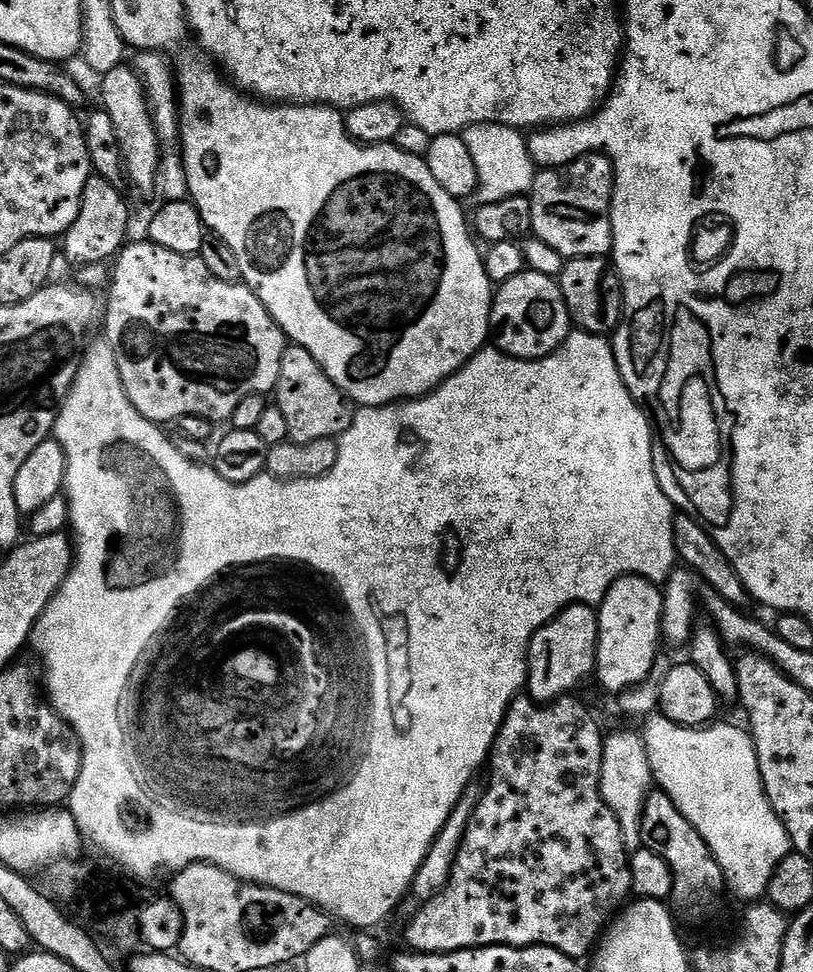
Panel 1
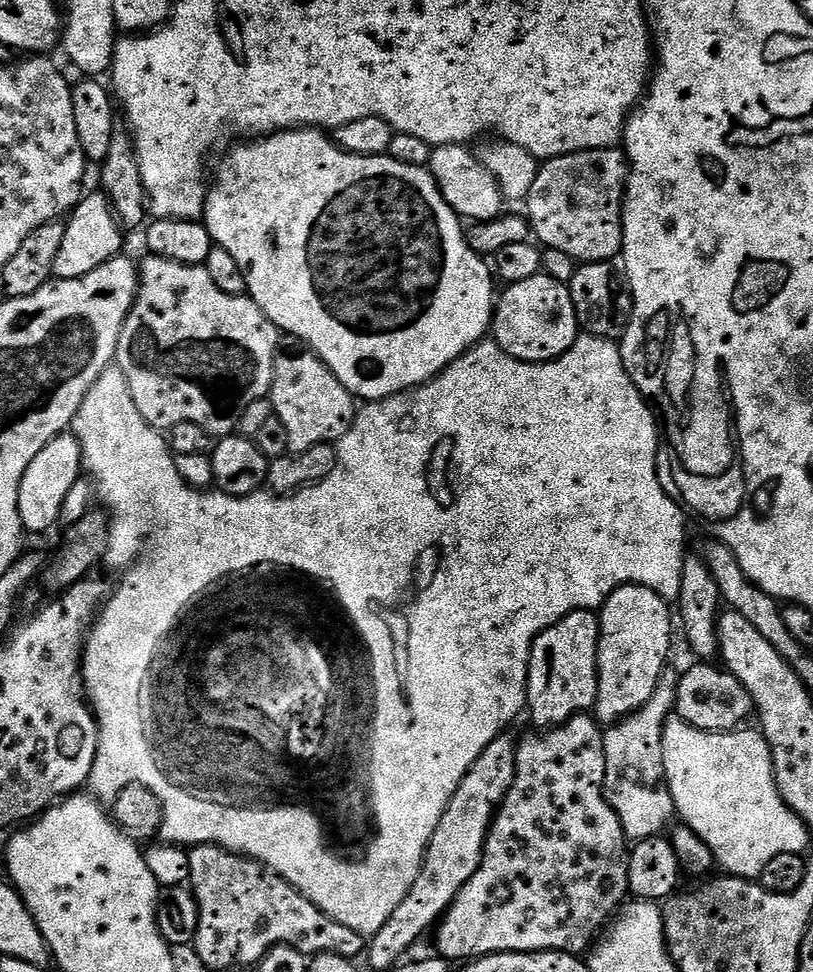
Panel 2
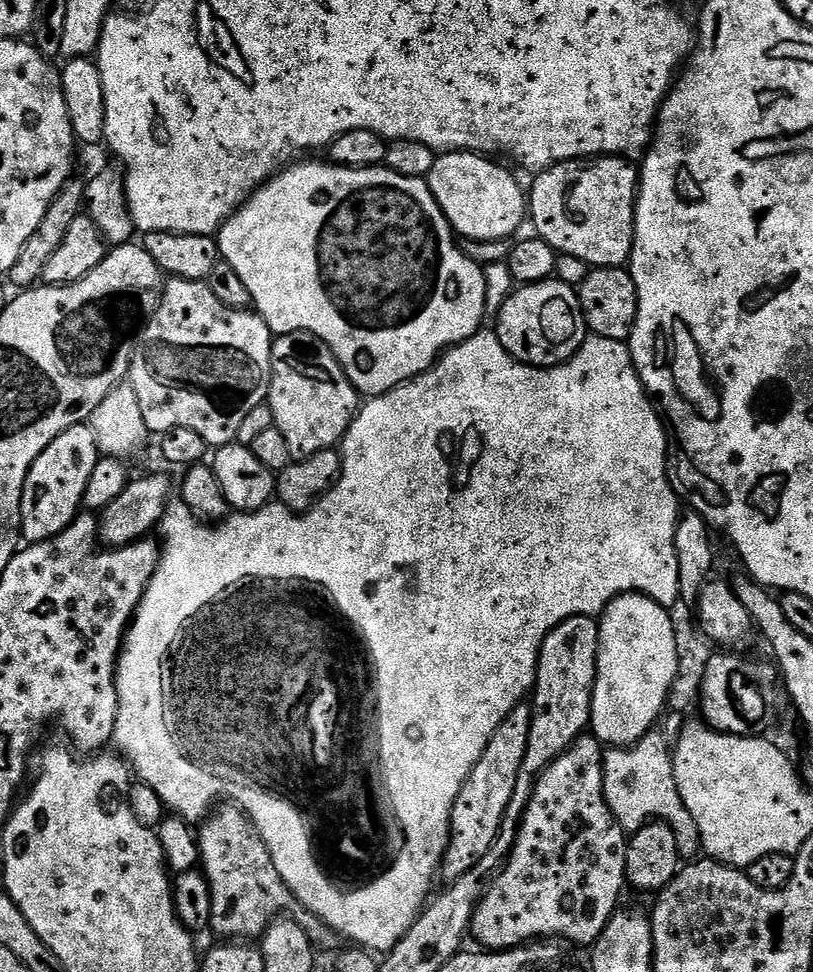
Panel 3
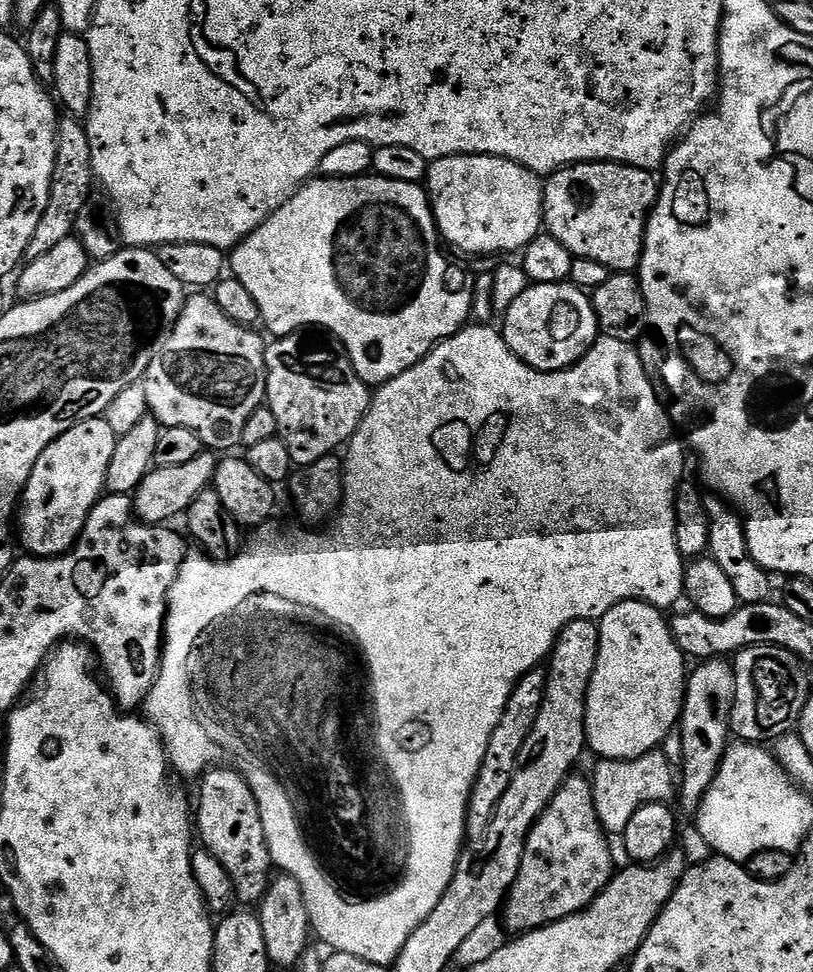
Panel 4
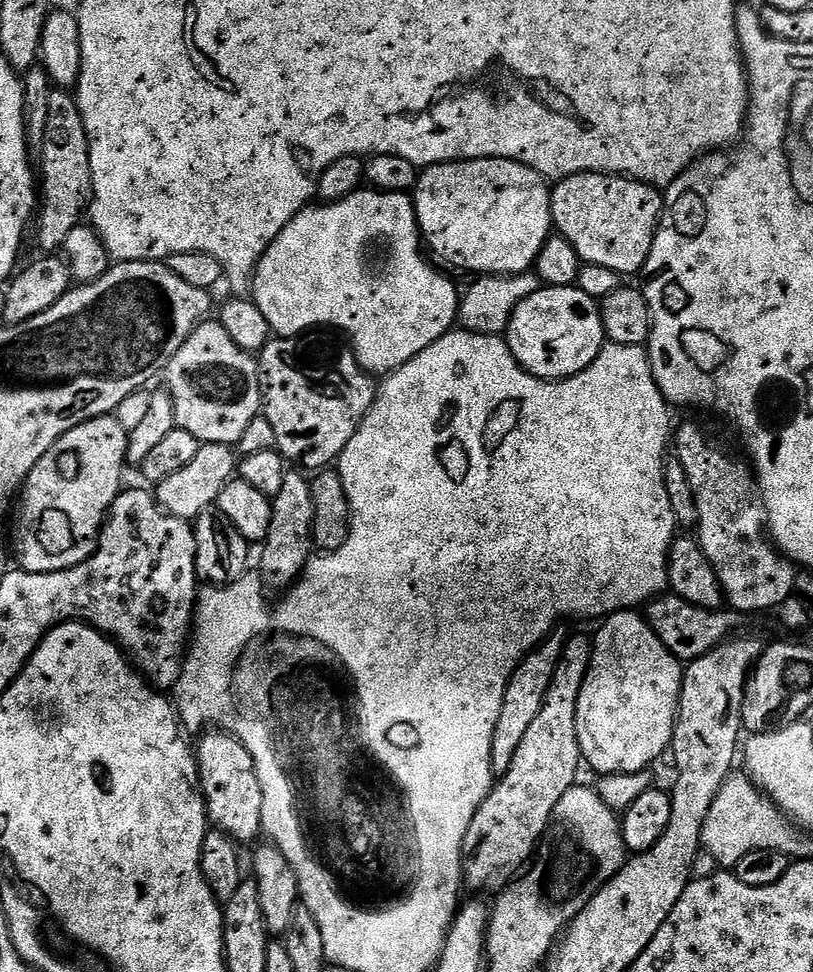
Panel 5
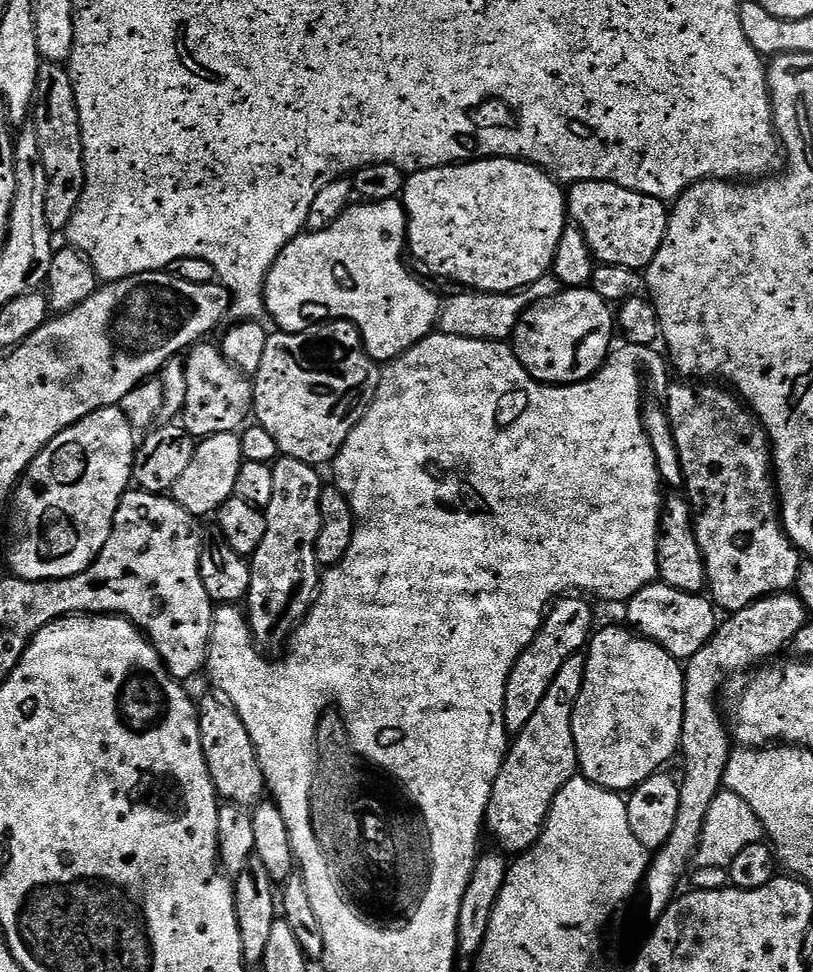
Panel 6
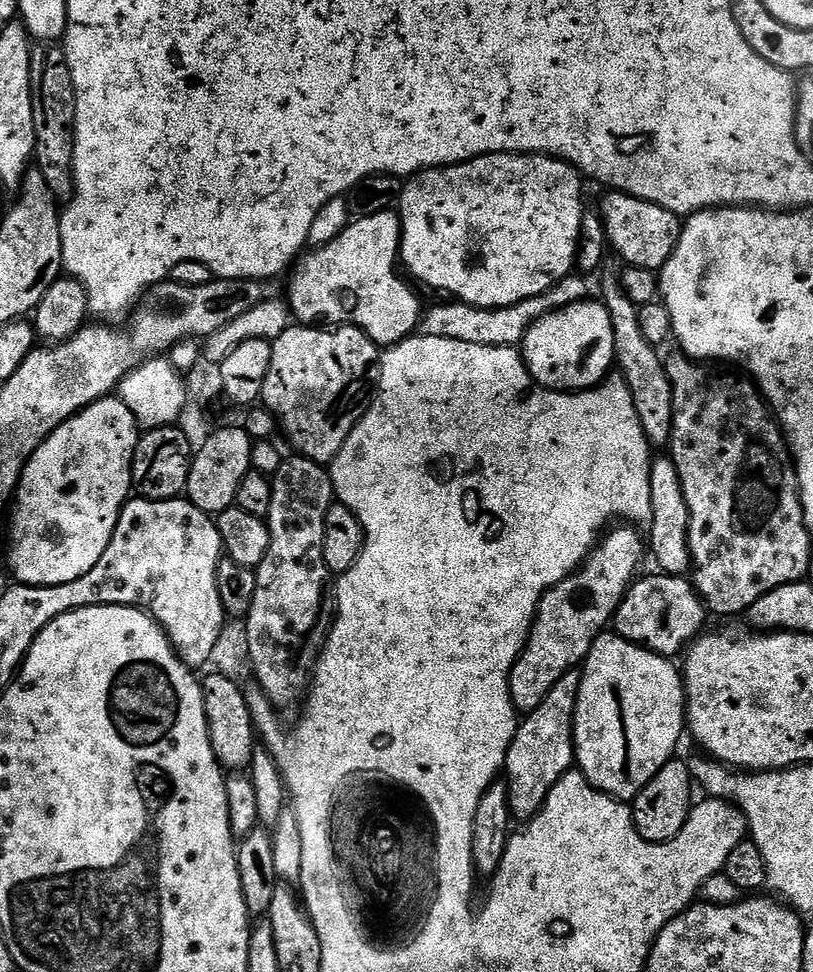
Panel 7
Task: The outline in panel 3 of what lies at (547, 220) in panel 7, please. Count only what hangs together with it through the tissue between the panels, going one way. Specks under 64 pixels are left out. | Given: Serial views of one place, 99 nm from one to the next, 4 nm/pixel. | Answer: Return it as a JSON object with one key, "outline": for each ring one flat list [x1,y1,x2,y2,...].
{"outline":[[448,150,443,154,437,155,434,166,430,170,430,174,427,176,428,188,434,194,434,198,438,202,438,206,443,210,444,217,448,219,449,224,452,226,453,233,457,237,463,238,464,240,506,240,515,237,516,231,520,228,520,223,525,223,526,220,526,192,520,189,520,184,503,168,500,164,495,164,495,159,489,158,487,155,478,152,462,152,459,150]]}

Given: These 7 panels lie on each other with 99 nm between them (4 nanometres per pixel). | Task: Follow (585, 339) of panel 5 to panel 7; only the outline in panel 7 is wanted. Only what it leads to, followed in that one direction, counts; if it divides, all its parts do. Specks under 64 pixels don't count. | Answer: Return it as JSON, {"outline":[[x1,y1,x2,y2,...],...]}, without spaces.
{"outline":[[589,298,538,318,524,335,522,355,528,373,541,388,583,392,603,384,616,364,614,326,606,306,599,299]]}

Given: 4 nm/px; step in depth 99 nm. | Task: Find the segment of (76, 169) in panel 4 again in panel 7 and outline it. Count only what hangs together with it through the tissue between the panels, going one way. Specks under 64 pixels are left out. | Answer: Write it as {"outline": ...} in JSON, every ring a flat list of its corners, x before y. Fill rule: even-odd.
{"outline":[[36,46,32,50,32,90,34,99,34,134,36,151,34,160,44,169,44,176,52,181,57,201,67,202,74,195,72,178,73,132,76,130,76,95,74,82,70,78,70,66,64,57,63,47],[41,48,41,49,40,49]]}

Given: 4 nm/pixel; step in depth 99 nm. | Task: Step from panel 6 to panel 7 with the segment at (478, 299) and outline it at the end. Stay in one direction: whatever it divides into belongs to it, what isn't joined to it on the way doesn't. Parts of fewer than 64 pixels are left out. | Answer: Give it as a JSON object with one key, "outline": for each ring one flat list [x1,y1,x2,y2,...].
{"outline":[[573,274,562,278,548,292,538,294,534,298,526,298,522,302,514,302,514,306,502,306,501,308,479,308,469,304,459,302,448,302,452,304,440,304,437,308,432,308,423,313,422,319,418,325,419,335,429,336,430,338,450,338,454,342,470,342,470,346,498,346,499,348,510,348,519,345,523,341,524,335,546,314,554,310,562,310,571,304,577,304,579,300,589,299,588,292,589,281,583,275]]}

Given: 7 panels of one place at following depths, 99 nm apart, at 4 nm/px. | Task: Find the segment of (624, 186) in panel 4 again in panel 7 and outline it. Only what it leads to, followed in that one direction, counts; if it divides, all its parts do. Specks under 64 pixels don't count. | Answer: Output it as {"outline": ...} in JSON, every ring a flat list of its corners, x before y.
{"outline":[[612,190,607,195,598,205,598,211,604,220,604,230,611,251,616,251,625,260,623,263,633,268,663,268,680,240,681,217,654,202,639,200,625,192]]}

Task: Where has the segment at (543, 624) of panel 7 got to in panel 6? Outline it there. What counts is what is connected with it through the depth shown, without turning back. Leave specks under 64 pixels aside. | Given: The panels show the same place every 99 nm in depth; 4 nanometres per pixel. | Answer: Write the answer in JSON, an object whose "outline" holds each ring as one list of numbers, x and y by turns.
{"outline":[[568,594,557,599,549,607,544,625,538,630,534,642,518,658,518,662,510,670,506,682,506,698,504,699,504,726,509,733,521,732,534,718,534,710,538,710,542,698,546,698,546,690,550,690,550,682,554,682,558,670,575,652,581,651,593,635,592,608,587,599,576,594]]}

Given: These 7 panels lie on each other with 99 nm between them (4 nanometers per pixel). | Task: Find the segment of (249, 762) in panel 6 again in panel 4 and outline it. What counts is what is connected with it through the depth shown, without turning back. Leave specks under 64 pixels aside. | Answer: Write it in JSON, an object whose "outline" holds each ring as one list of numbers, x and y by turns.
{"outline":[[213,766,203,773,200,782,200,805,194,808,194,828,199,843,201,840,203,851,214,854,227,870,235,899,239,903,241,900,244,906,255,905,264,899,264,891,274,875,258,802,243,774,235,768]]}

